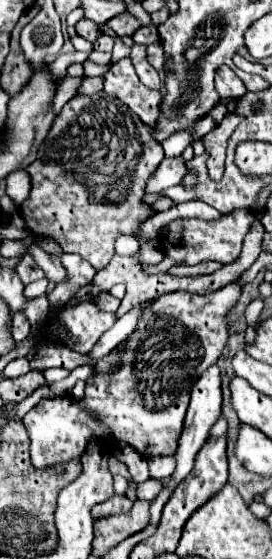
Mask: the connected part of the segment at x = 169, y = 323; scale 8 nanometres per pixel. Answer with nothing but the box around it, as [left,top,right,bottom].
[23,281,243,469]

